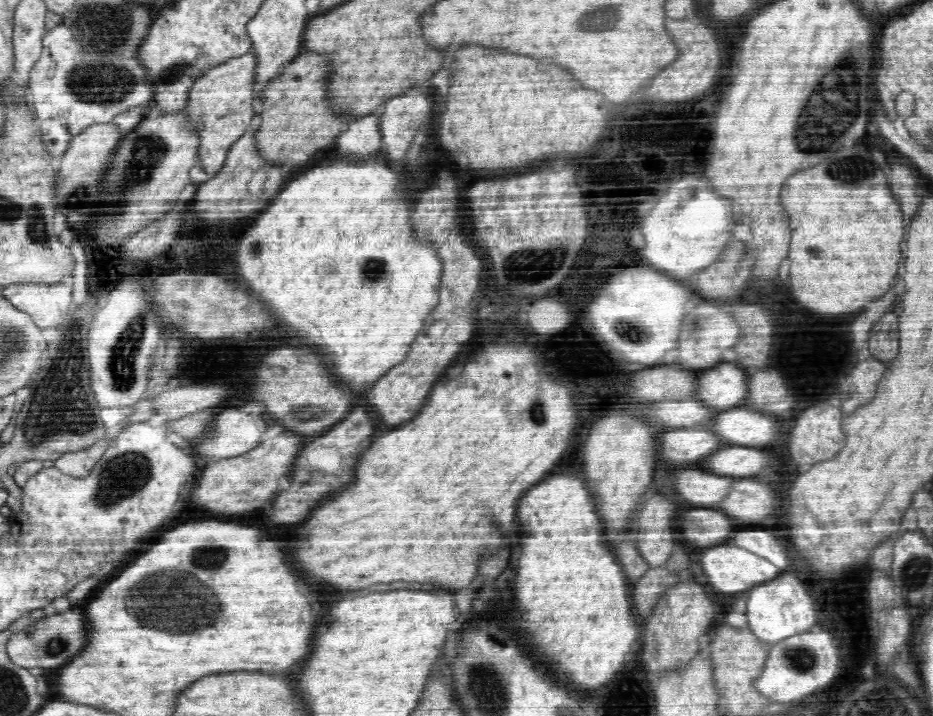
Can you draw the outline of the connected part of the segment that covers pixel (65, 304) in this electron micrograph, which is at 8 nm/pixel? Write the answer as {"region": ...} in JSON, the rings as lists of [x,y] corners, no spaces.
{"region":[[[72,282],[64,286],[17,283],[4,289],[3,296],[16,309],[30,314],[40,328],[60,326],[72,304]]]}

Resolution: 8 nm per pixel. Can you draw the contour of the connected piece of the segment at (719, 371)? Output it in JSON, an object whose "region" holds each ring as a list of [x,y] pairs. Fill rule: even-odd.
{"region":[[[734,362],[716,364],[716,368],[710,368],[704,376],[698,376],[698,390],[694,397],[708,407],[720,410],[738,406],[748,396],[748,375],[748,370]]]}

